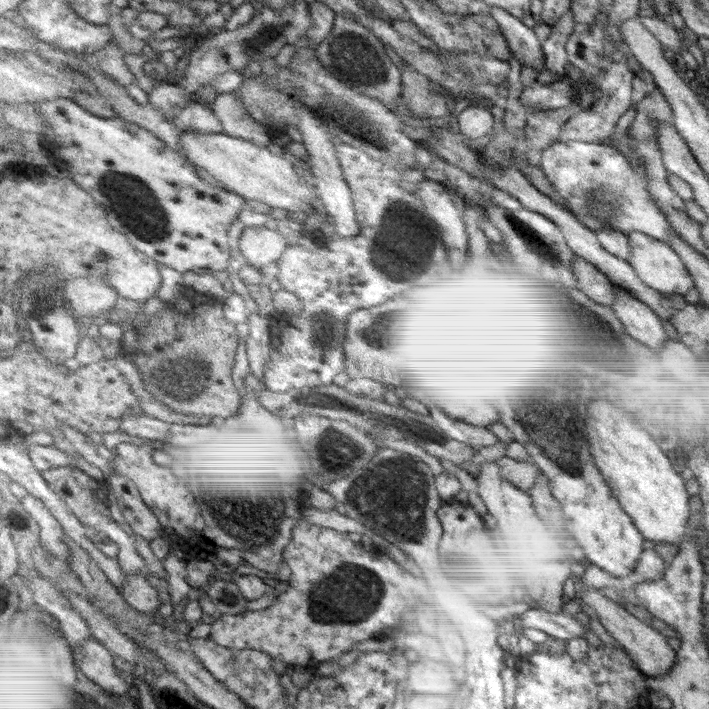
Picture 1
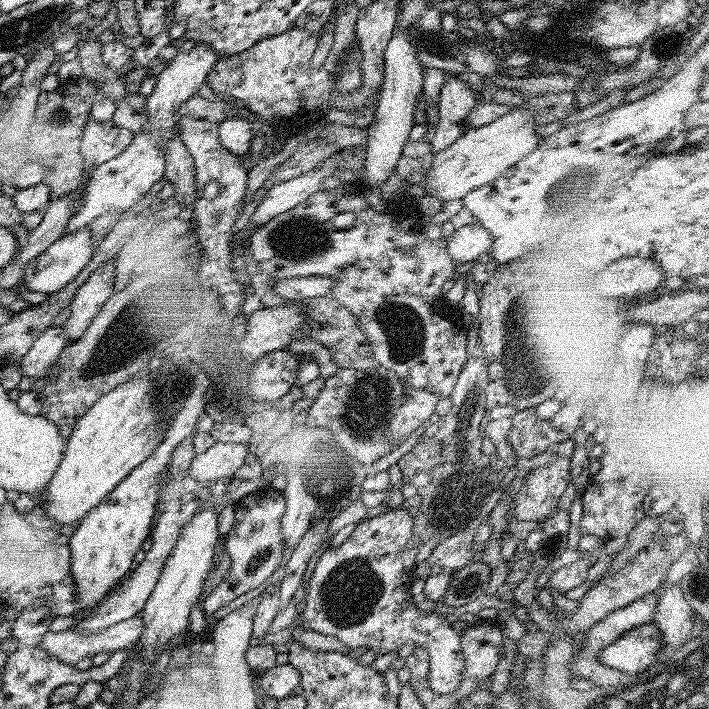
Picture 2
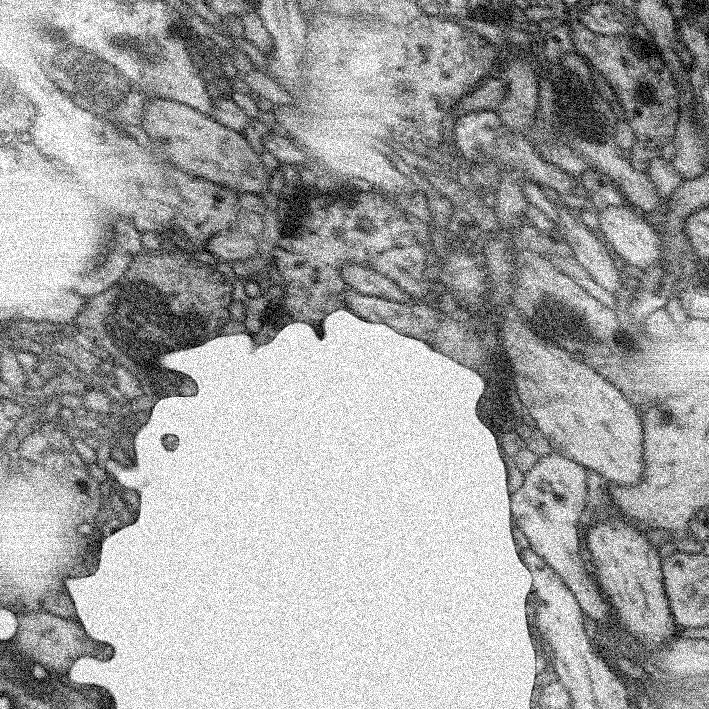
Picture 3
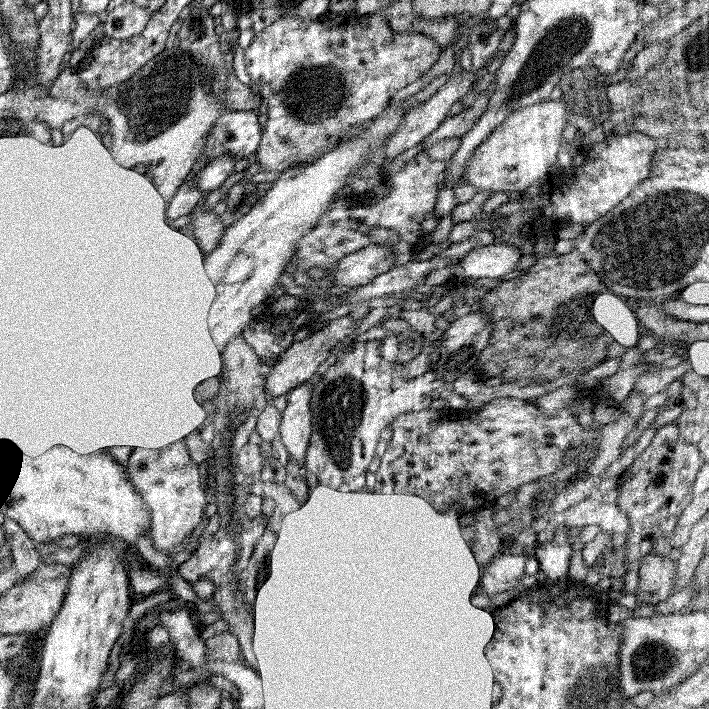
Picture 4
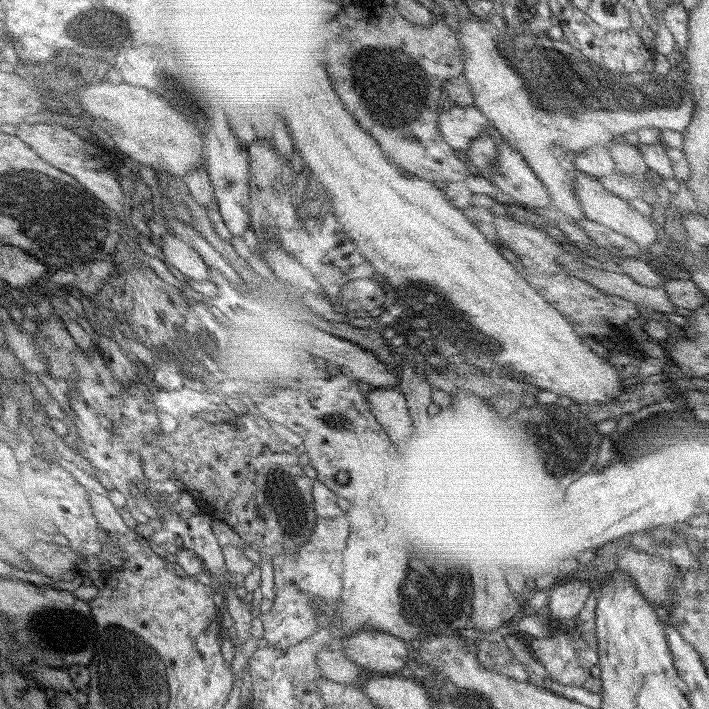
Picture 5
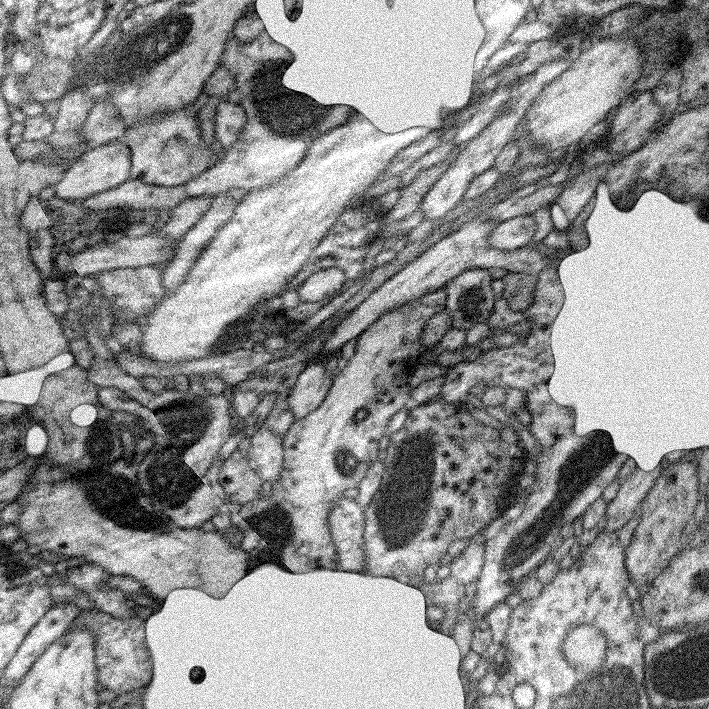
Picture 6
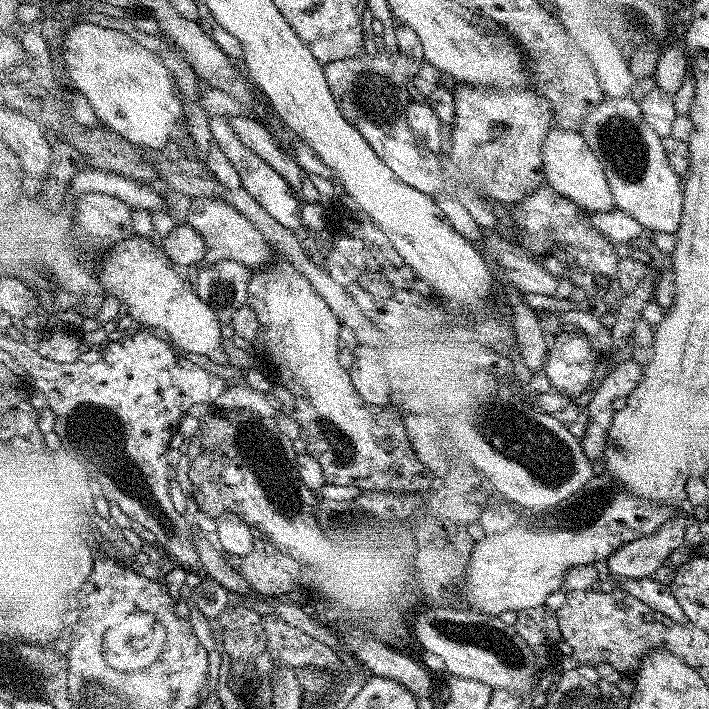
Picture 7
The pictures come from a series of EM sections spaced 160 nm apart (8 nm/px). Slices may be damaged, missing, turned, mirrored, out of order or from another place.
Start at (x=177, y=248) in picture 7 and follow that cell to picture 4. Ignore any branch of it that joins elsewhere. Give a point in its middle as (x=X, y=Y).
(x=481, y=262)

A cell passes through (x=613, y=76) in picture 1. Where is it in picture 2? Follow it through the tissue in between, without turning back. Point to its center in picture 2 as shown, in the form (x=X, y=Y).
(x=103, y=141)

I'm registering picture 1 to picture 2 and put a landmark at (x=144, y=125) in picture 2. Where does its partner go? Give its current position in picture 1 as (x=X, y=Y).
(x=563, y=108)

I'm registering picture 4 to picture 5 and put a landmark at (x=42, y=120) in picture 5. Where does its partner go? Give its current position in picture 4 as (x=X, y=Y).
(x=626, y=128)

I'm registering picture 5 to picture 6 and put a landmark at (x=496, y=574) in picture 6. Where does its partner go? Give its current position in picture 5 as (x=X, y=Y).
(x=210, y=559)

